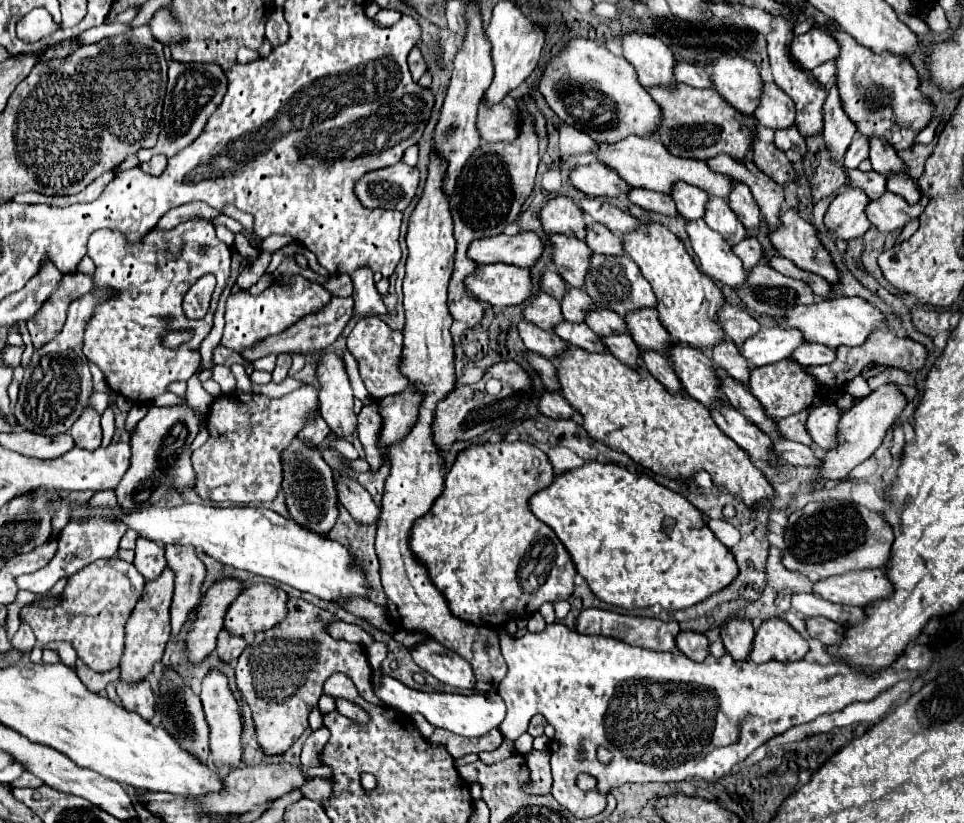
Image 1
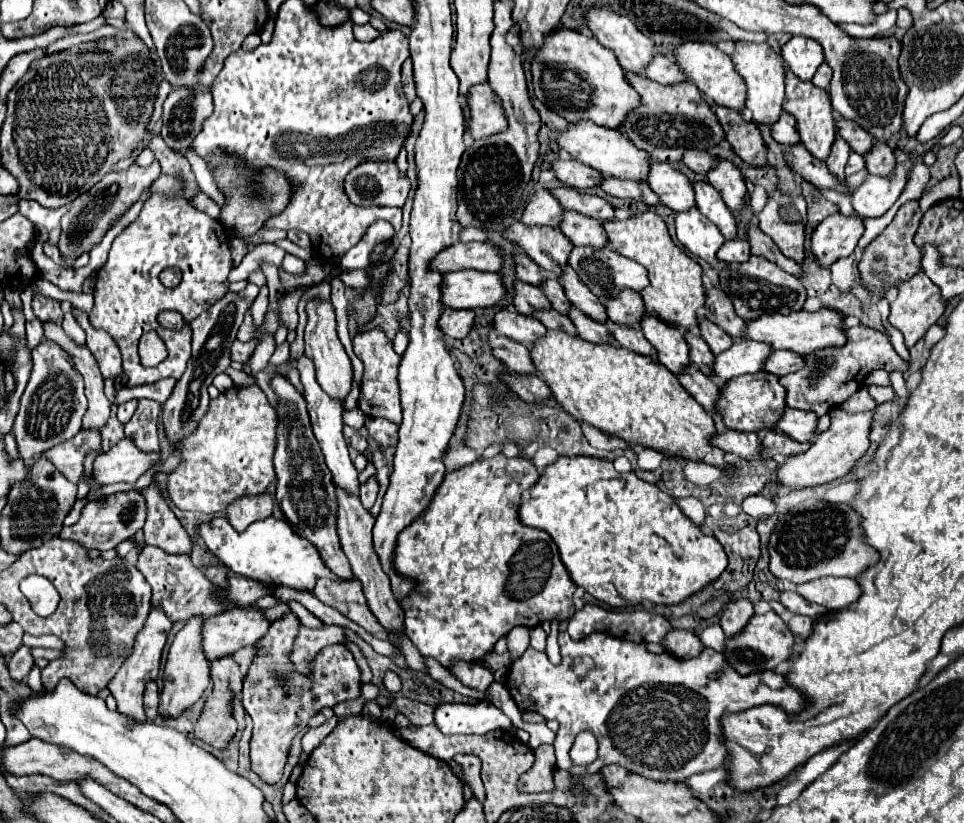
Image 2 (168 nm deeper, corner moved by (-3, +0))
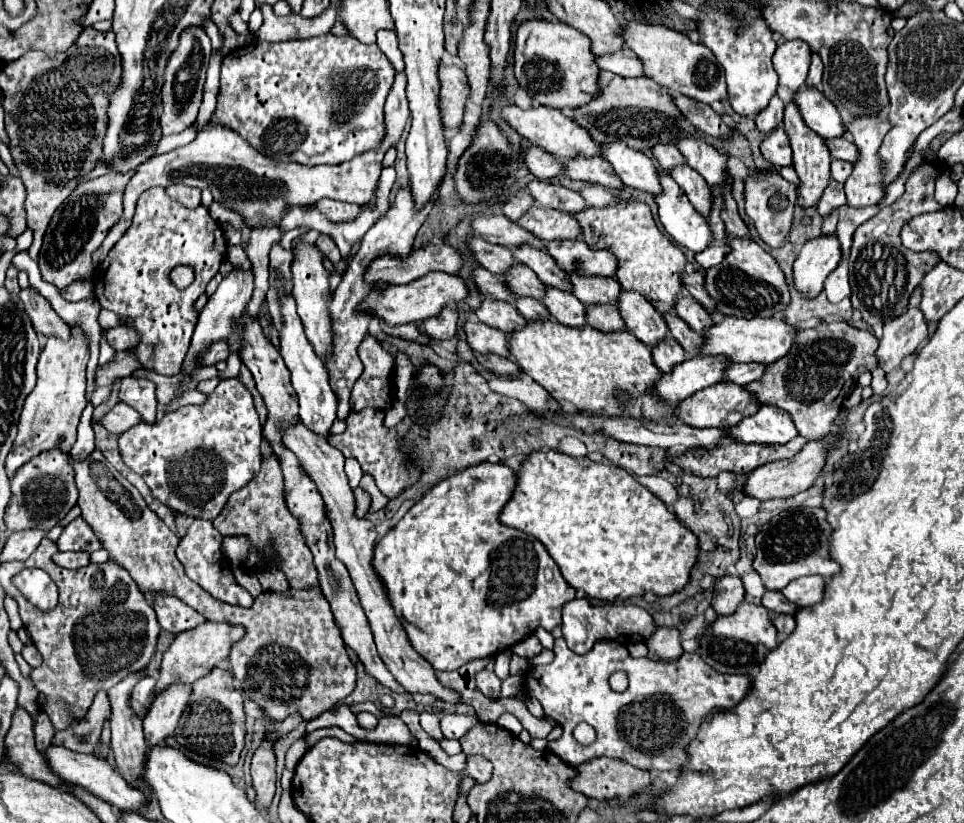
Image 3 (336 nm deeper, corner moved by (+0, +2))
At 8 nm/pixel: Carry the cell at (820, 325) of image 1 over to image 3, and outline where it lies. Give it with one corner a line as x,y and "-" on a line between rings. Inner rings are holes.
725,316
721,322
713,326
713,330
707,330
705,334
705,346
703,354
717,356
725,354
731,362
763,362
771,364
785,354
791,352
795,346
797,328
783,318
737,318
737,316

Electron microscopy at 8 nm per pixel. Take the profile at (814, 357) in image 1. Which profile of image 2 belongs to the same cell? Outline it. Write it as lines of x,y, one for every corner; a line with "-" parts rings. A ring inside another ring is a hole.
778,350
768,356
762,370
768,374
774,374
774,376
784,376
784,374
800,370
802,366
804,366
804,360
800,354
794,354
788,350

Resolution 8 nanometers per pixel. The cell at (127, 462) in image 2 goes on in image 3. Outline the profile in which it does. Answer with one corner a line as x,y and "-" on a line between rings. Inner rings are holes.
229,378
221,380
205,404
181,406
173,412
167,412
163,420
153,426
141,422
123,432
119,436
119,454
123,458
123,464
143,476
153,496
167,504
173,512
213,520
221,512
221,506
225,506
229,494
241,490
241,486
247,486
257,476
257,470
261,470
261,442
263,432
253,396
237,378

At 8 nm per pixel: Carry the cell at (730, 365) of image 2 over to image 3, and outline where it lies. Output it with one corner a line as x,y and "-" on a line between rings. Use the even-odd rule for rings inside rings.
723,356
689,358
689,360
681,362
679,366
675,366
671,374
663,374
663,378
655,384
653,394
665,398
671,404
681,402
681,400
689,398
691,394
721,382
725,378
729,366
731,366
731,360
723,358

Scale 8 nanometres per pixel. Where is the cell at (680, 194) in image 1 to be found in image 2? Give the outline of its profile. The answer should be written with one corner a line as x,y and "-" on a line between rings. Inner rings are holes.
650,160
652,168
648,170
646,184
656,192
660,204
668,206
674,212
684,212
694,206
694,192
690,180
670,164

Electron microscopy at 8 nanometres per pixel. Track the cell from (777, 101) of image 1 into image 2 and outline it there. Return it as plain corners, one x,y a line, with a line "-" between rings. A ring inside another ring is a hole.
746,40
734,42
734,52
730,54
736,72
746,84
746,106
752,110
754,122
758,124
774,124
778,116
782,114
782,102
784,102
784,80
786,70
782,58
768,46
768,44
756,44

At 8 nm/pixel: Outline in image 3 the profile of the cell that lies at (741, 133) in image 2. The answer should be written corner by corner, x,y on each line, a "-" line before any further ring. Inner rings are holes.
673,94
675,96
675,102
679,106
679,110
683,110
685,118
695,126
699,128
701,132
713,136
713,138
731,138
731,128
729,124
723,122
723,116
717,114
709,104
703,104
703,102
697,102
685,94

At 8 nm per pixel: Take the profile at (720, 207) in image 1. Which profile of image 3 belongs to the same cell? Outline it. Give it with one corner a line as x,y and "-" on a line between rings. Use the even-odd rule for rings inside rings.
677,166
677,168
673,168
671,176
681,186
681,190
687,194
687,198
695,206
695,210
701,216
709,218
713,202
711,202
711,188
703,180
703,176
699,172
695,172
693,168
689,168
689,166

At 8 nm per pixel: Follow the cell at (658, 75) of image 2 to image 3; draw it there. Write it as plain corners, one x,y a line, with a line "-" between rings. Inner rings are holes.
623,48
617,54
599,56
597,64
601,66
601,70
609,70
609,72
615,72
615,74
627,76
627,78
645,76
643,74
643,62
641,62
641,58
637,58
637,54
633,54
631,48

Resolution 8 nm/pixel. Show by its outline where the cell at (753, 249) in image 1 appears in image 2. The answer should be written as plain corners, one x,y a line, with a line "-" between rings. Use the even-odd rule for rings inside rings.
742,238
726,240
722,244
722,248
718,250
718,254
716,254
716,258
718,260
724,260
726,264
730,264
730,262
746,262
748,256
750,256
750,246

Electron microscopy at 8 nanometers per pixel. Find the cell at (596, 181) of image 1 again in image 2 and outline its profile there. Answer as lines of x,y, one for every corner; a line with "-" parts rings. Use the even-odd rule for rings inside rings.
556,158
550,168
554,170
556,178
564,184
564,186
570,186
570,188
576,188
576,190
586,190
586,188
594,188
600,184
600,178
602,174
592,170
592,168
586,168
584,164
580,164
578,160
562,160
562,158

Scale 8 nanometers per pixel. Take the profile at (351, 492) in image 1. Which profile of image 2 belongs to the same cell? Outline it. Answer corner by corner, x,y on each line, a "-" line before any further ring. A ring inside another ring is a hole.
298,356
296,358
296,368
300,372
300,382
304,386
304,398
306,398
306,404
308,404
308,414
310,414
310,422
312,422
312,428
314,428
314,436
316,440
320,442
320,448
322,448
322,454
324,454
324,460
326,460
326,466
330,468
336,484
344,490
348,490
350,494
358,494
358,488
360,488
360,482
358,482
358,470
354,468
350,456
348,456
348,446
346,446
346,440
342,436
342,404
340,400
332,400
332,396
328,396
320,384
316,382
316,370
314,370
314,364
308,356

